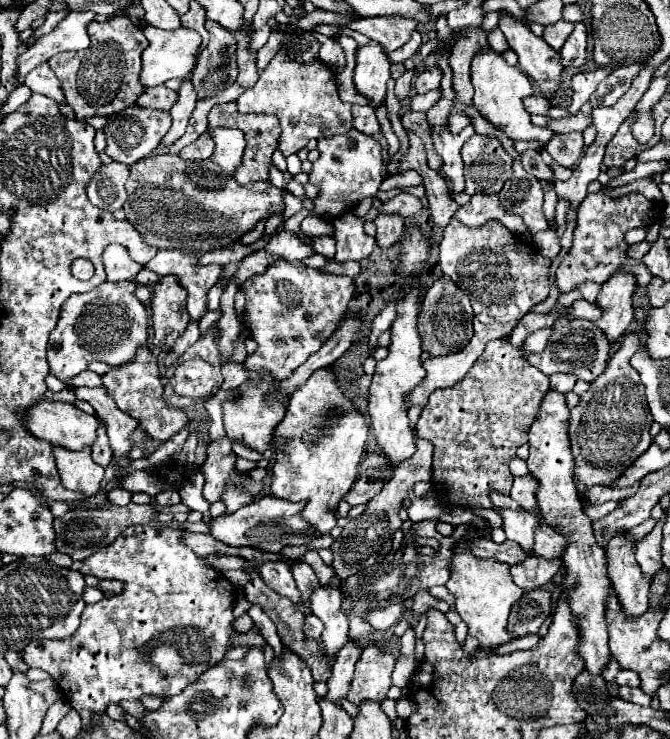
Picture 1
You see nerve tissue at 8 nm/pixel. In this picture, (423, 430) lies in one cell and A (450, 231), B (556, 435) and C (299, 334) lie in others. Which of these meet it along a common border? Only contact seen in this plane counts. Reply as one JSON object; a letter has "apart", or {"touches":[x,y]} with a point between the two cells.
{"A":{"touches":[467,370]},"B":{"touches":[535,414]},"C":"apart"}

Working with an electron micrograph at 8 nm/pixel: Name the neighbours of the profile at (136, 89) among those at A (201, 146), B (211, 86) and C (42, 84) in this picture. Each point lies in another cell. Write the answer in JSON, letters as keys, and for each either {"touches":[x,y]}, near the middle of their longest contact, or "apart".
{"A":"apart","B":"apart","C":{"touches":[58,80]}}

